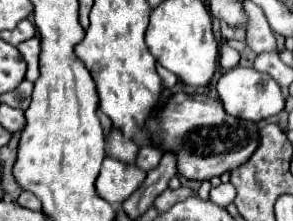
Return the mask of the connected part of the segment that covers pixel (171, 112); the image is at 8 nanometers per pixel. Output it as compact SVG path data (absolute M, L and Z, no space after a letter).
M177 93L169 97L167 105L147 121L147 127L151 127L153 145L159 145L163 151L177 153L179 173L197 181L221 177L223 173L237 169L247 163L259 147L259 125L227 115L221 101L211 97Z

